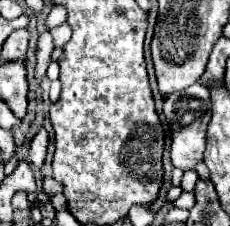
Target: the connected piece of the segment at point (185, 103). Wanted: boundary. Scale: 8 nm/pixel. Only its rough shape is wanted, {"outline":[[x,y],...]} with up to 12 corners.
{"outline":[[200,82],[164,100],[172,164],[194,170],[212,116]]}

